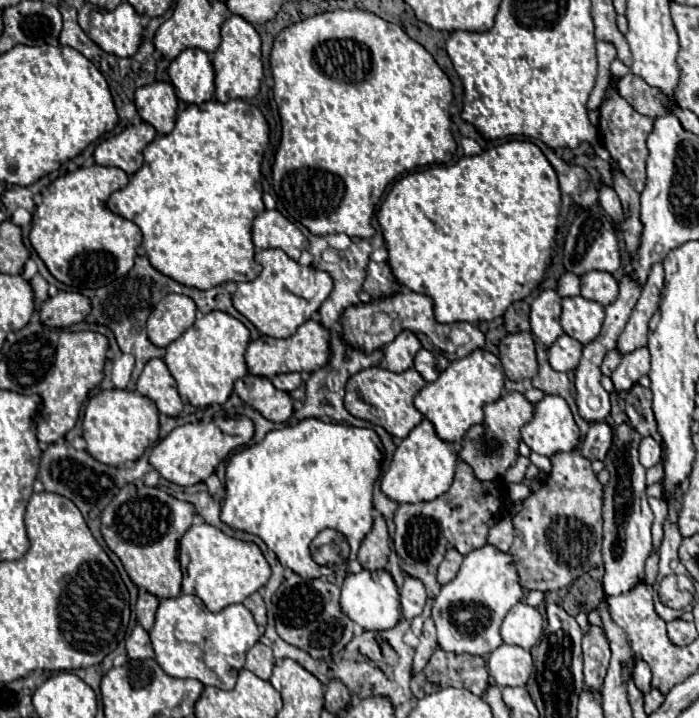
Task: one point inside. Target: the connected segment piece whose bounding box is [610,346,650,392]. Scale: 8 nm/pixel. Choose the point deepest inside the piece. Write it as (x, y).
(637, 363)

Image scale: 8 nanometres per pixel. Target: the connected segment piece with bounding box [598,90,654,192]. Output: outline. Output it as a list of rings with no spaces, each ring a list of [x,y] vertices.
[[[614,90],[614,96],[600,106],[598,138],[638,192],[644,190],[644,182],[646,182],[646,156],[648,156],[646,138],[652,132],[652,128],[654,128],[652,118],[638,114],[626,100],[622,100],[622,96],[616,90]]]

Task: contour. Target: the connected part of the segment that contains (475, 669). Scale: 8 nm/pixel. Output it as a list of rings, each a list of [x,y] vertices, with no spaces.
[[[438,648],[428,666],[414,676],[414,696],[422,698],[432,690],[442,690],[446,686],[468,688],[470,692],[482,696],[488,686],[488,670],[482,656],[472,654],[450,654]]]

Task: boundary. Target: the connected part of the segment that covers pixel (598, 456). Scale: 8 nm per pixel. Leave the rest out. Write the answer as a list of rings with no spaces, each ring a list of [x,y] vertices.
[[[596,422],[590,426],[588,436],[580,446],[580,452],[588,460],[604,460],[610,446],[612,446],[612,428],[606,422]]]

